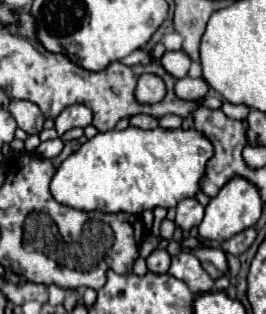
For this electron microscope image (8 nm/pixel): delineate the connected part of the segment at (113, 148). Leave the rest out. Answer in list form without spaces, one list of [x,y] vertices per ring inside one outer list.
[[[194,128],[192,130],[108,130],[86,140],[56,170],[50,192],[70,208],[84,212],[130,212],[142,214],[156,206],[174,208],[182,198],[192,198],[200,190],[204,162],[212,158],[212,144]]]

